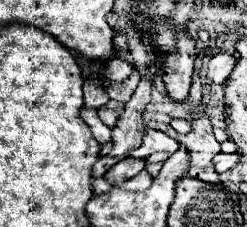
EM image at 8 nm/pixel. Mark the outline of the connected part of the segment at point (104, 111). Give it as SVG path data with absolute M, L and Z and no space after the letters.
M110 100L109 103L102 108L98 109L98 115L103 117L103 122L107 126L115 126L117 124L117 118L120 117L124 110L125 105L115 100Z

